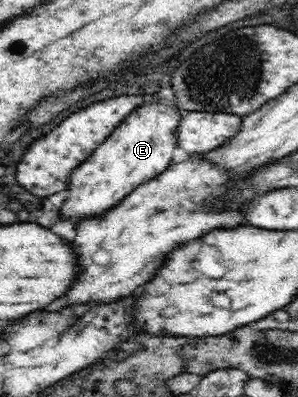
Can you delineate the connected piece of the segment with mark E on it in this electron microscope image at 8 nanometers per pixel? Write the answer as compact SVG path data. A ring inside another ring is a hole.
M156 98L150 102L144 102L144 106L138 106L136 112L128 114L124 122L106 138L104 144L100 144L92 158L82 162L70 176L70 196L62 206L62 218L80 222L86 216L102 214L104 210L120 204L128 192L132 192L136 186L156 178L162 174L170 162L172 152L176 148L176 128L180 122L180 112L176 108L164 106Z

